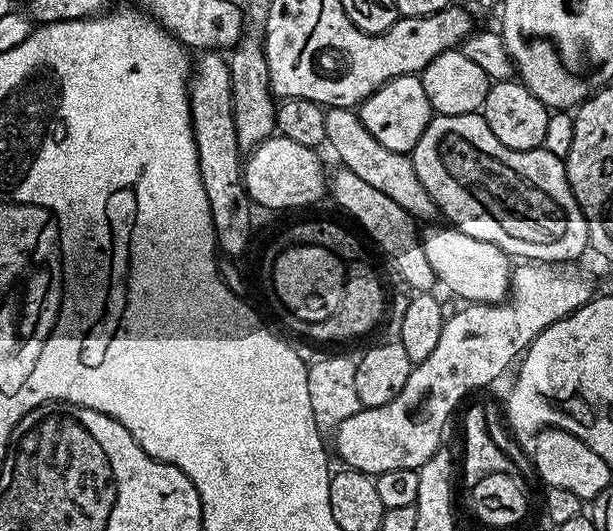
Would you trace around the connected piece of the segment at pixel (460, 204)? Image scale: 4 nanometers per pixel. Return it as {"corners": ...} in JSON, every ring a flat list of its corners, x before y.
{"corners":[[481,112,469,113,468,115,431,116,428,127,424,127,424,135,420,135,420,143,416,143,412,160,416,167,416,175,420,175,420,183,424,183,428,195,432,195,437,212,443,213,450,220,447,222,464,235,472,235,472,239,484,239,488,243,496,243,496,247,500,247,510,254,511,258,525,259,526,261,574,263,579,260,577,257,582,252,587,252,590,249,588,223,582,213,580,203,576,203,576,195,572,195,572,187,568,183,568,175,566,174,565,160,552,155,547,149,541,147,528,151,516,151,512,147,504,147,504,143,500,143,500,139,496,139,496,135,492,135,492,127,488,127,488,123,482,118]]}

